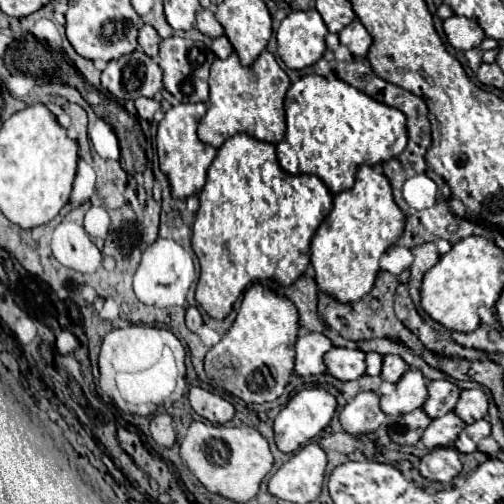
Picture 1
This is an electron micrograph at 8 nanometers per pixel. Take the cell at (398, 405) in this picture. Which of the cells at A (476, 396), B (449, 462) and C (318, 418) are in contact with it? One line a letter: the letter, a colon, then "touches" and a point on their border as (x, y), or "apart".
A: apart
B: apart
C: apart

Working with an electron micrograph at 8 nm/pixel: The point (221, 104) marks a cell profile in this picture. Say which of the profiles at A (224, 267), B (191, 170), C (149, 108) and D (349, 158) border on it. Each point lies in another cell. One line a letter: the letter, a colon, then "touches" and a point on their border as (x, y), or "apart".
A: touches (248, 136)
B: touches (198, 135)
C: apart
D: touches (284, 115)

